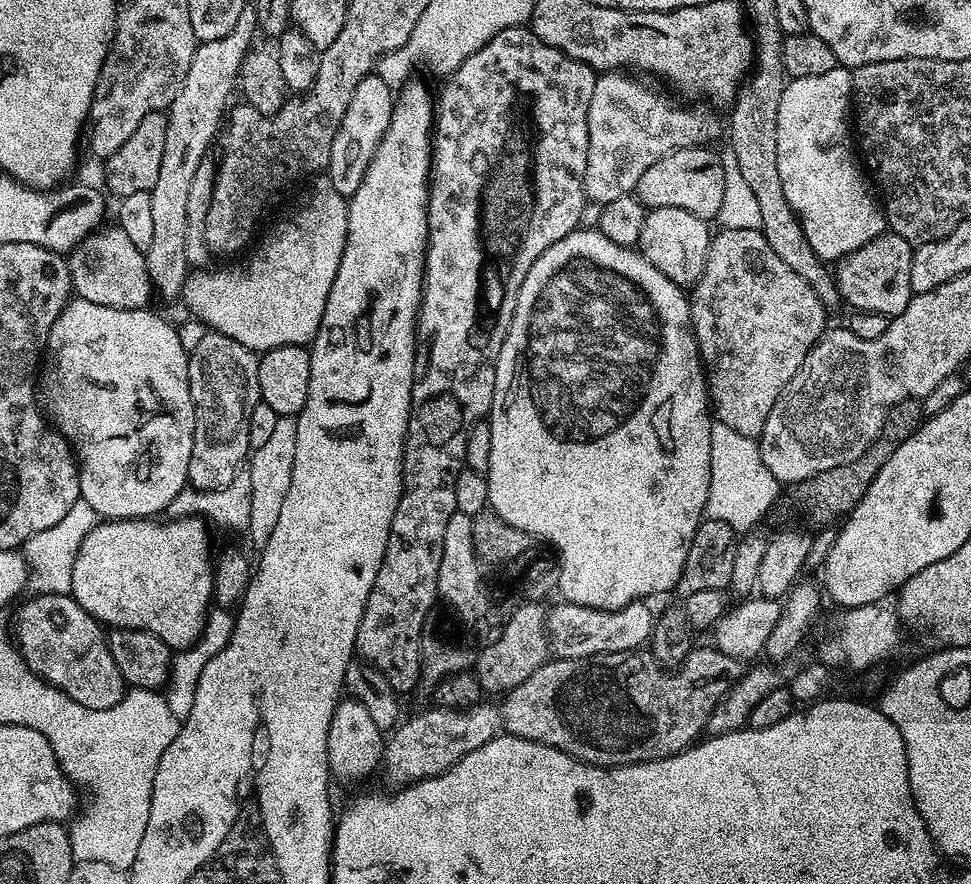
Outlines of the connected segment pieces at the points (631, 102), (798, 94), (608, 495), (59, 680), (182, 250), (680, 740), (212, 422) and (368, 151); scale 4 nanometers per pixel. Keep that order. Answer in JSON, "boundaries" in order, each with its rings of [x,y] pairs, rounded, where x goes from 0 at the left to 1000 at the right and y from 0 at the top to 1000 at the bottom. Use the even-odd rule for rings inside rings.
{"boundaries":[[[[643,79],[615,85],[606,130],[606,173],[601,219],[614,233],[648,221],[657,201],[694,170],[728,164],[744,145],[721,122],[708,122],[699,112],[687,113],[676,100]]],[[[868,75],[834,88],[813,89],[807,96],[805,115],[801,115],[801,197],[805,197],[805,215],[824,248],[838,287],[850,296],[868,294],[912,260],[907,227],[880,166],[880,149],[875,144],[877,121],[877,83]]],[[[610,256],[606,258],[596,257],[593,261],[583,265],[575,274],[571,274],[571,278],[558,283],[554,296],[550,296],[550,301],[546,301],[546,310],[542,310],[542,314],[533,328],[533,342],[529,346],[529,360],[525,364],[523,377],[517,387],[517,396],[511,406],[511,431],[509,431],[507,465],[501,476],[506,488],[504,529],[501,535],[503,540],[503,575],[511,579],[513,586],[517,586],[517,590],[525,590],[525,595],[533,595],[533,600],[546,604],[549,609],[556,610],[557,606],[558,610],[565,611],[577,623],[577,639],[575,639],[577,664],[575,670],[576,673],[581,673],[578,675],[584,682],[631,692],[641,686],[654,683],[667,676],[663,674],[671,674],[675,670],[688,670],[695,661],[697,663],[701,660],[711,615],[715,613],[716,602],[727,584],[725,578],[727,559],[731,559],[731,486],[735,479],[734,472],[731,469],[729,431],[725,414],[721,411],[721,397],[717,390],[717,380],[713,376],[711,339],[701,322],[690,319],[690,314],[686,314],[686,310],[682,310],[682,305],[678,305],[678,301],[674,301],[664,290],[660,290],[654,279],[636,278],[636,274],[628,274],[628,269],[624,269]]],[[[51,672],[50,674],[34,673],[34,679],[29,679],[16,692],[16,706],[14,701],[14,724],[19,730],[19,736],[25,743],[29,756],[37,765],[64,781],[80,799],[89,799],[93,803],[113,803],[123,792],[130,786],[130,775],[122,752],[117,750],[117,743],[113,740],[113,731],[109,723],[108,712],[103,702],[99,701],[73,673]]],[[[253,7],[245,18],[245,26],[233,43],[222,43],[203,49],[200,66],[196,66],[196,79],[192,93],[183,102],[183,111],[173,119],[171,130],[171,170],[167,173],[167,188],[163,206],[154,217],[154,243],[159,247],[159,269],[150,283],[152,309],[158,327],[171,338],[186,334],[196,311],[196,300],[192,292],[192,256],[194,255],[194,232],[196,209],[204,188],[215,175],[214,166],[219,166],[225,150],[233,136],[235,112],[247,89],[247,74],[251,63],[261,53],[260,43],[266,38],[264,10]]],[[[736,731],[714,732],[709,743],[691,758],[677,749],[667,735],[625,738],[598,747],[565,744],[550,758],[550,762],[546,762],[546,767],[542,767],[542,771],[529,776],[518,788],[515,807],[519,828],[571,844],[592,860],[614,864],[618,869],[635,869],[662,860],[699,855],[718,838],[721,827],[726,827],[736,800],[754,774],[765,767],[767,759],[767,748],[744,739]]],[[[214,373],[208,387],[194,398],[196,450],[200,455],[200,505],[196,514],[194,548],[208,557],[237,550],[241,536],[252,528],[257,515],[257,468],[270,454],[266,437],[265,399],[241,382]]],[[[384,84],[369,93],[369,98],[360,111],[360,120],[356,120],[356,129],[352,129],[352,143],[348,143],[348,152],[344,152],[344,165],[340,165],[336,200],[338,199],[337,207],[348,215],[348,219],[357,224],[373,210],[385,174],[402,143],[405,117],[406,101],[398,97],[391,86]]]]}

